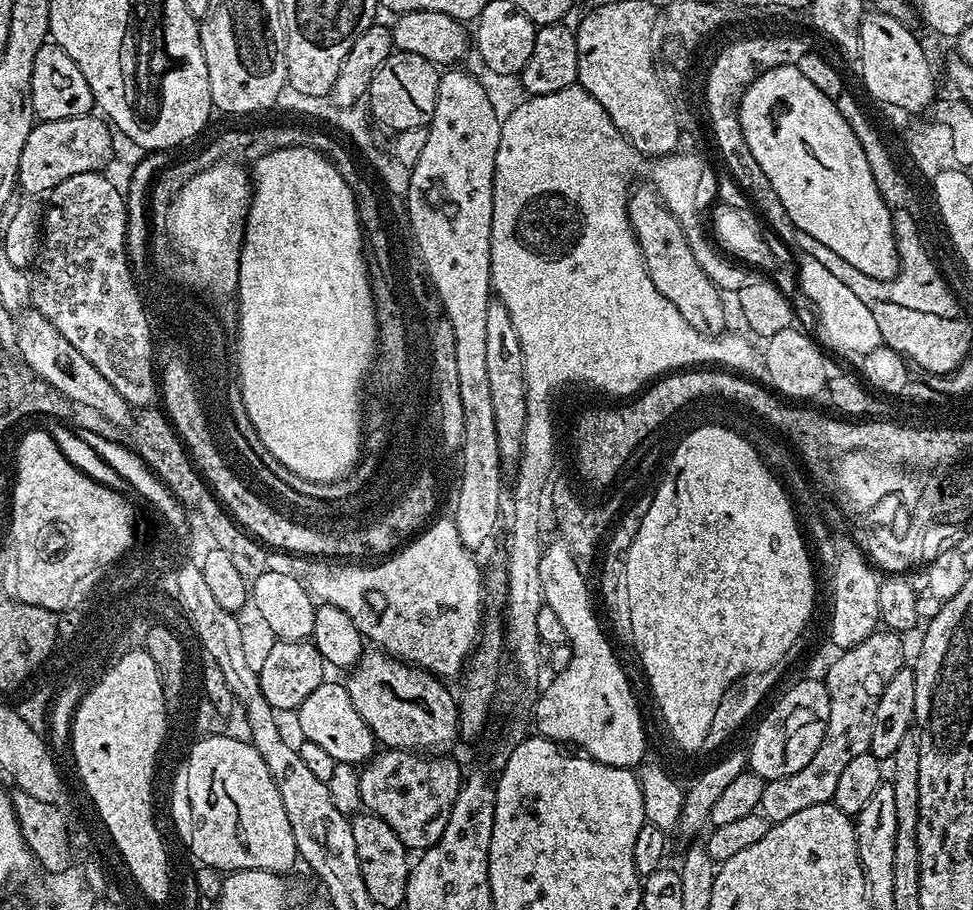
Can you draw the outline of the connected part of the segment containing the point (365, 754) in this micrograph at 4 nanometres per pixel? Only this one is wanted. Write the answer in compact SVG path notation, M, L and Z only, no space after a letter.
M325 682L307 695L302 706L294 713L296 727L300 729L300 735L305 740L315 742L322 746L330 758L334 758L337 764L363 765L372 759L378 748L378 741L372 728L366 726L362 714L354 710L354 702L350 702L350 694L343 683L331 684Z

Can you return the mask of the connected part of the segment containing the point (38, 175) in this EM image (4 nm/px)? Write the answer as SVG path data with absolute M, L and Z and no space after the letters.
M96 114L33 123L30 138L26 138L26 146L22 146L19 187L25 188L29 197L36 198L41 195L39 192L51 193L74 174L107 169L112 156L112 136L113 129Z

